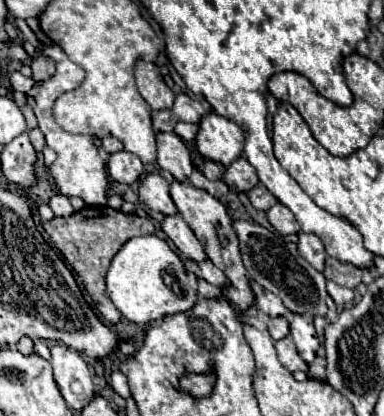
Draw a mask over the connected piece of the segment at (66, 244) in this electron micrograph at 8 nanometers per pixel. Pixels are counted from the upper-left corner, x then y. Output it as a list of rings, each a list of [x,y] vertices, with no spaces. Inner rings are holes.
[[[85,206],[83,210],[79,210],[71,216],[53,218],[51,222],[45,222],[43,228],[51,236],[53,244],[59,248],[59,252],[63,254],[65,262],[69,266],[73,266],[75,274],[85,284],[85,290],[97,304],[97,310],[103,314],[103,318],[109,320],[111,324],[117,324],[121,320],[121,312],[115,308],[115,304],[111,302],[111,298],[105,292],[105,274],[109,270],[111,258],[119,252],[119,248],[129,238],[155,232],[153,222],[147,218],[141,218],[137,214],[123,214],[121,210],[113,210],[109,206]]]

